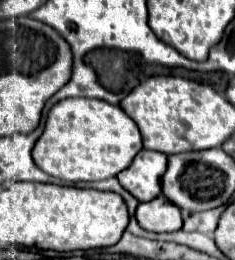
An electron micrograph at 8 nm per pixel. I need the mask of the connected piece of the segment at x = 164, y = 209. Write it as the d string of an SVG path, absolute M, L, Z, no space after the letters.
M158 196L150 202L142 202L136 208L136 220L150 232L176 232L182 228L180 208L174 206L166 196Z

